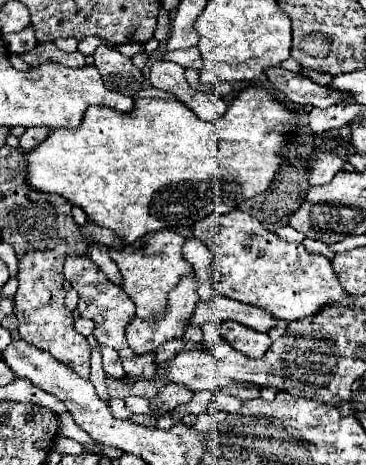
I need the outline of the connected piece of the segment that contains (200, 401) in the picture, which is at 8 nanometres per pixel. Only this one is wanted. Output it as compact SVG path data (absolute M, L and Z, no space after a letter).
M201 390L193 396L191 402L183 404L183 410L187 410L187 414L201 414L207 410L207 402L211 402L215 398L215 390Z

